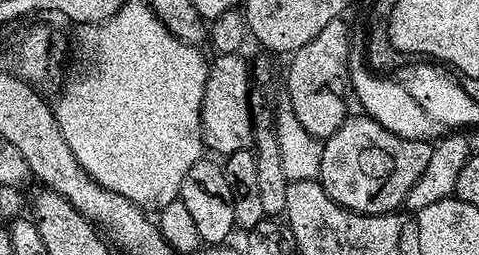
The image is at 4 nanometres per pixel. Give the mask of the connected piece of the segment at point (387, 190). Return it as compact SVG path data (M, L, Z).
M350 115L331 137L325 138L320 180L324 191L340 207L357 213L393 213L428 167L431 148L430 141L413 141L388 131L370 117Z

